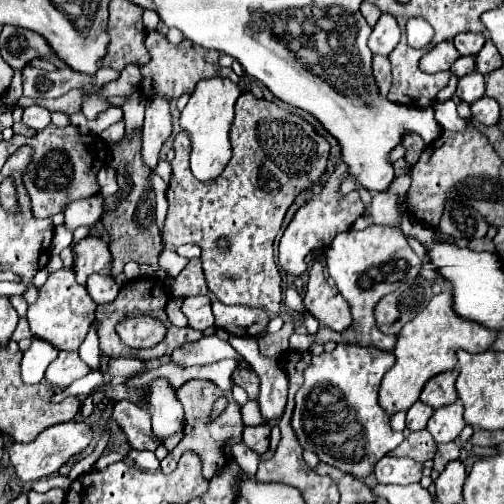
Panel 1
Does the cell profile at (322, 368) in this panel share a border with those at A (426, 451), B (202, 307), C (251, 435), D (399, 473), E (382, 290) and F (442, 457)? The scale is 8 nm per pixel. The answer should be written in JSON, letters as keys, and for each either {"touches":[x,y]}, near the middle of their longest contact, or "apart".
{"A":{"touches":[397,447]},"B":"apart","C":"apart","D":{"touches":[377,461]},"E":{"touches":[365,345]},"F":"apart"}

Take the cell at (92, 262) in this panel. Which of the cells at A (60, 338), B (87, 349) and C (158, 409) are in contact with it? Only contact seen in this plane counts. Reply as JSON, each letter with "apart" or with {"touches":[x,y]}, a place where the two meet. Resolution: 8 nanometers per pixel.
{"A":{"touches":[75,278]},"B":"apart","C":"apart"}

